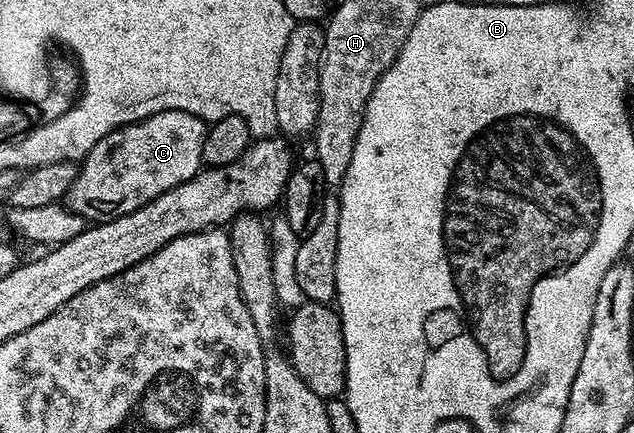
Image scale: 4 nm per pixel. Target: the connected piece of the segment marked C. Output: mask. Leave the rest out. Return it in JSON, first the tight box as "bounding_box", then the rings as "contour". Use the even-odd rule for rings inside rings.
{"bounding_box":[67,108,207,223],"contour":[[[166,108],[158,113],[149,114],[149,117],[142,121],[131,121],[118,129],[110,129],[107,135],[99,139],[99,143],[91,147],[89,153],[84,154],[75,183],[71,183],[69,188],[67,208],[85,217],[86,222],[100,223],[127,215],[151,203],[151,199],[171,191],[171,187],[179,187],[179,183],[191,179],[203,168],[201,156],[206,128],[207,122],[203,119],[187,111]]]}

